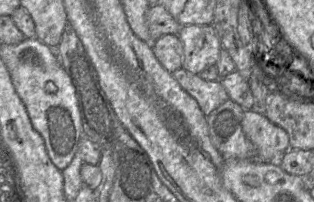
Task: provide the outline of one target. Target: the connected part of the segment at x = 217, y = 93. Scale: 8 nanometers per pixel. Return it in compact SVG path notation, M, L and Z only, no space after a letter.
M179 68L171 74L182 89L197 101L206 116L229 99L221 80L206 81L184 68Z

